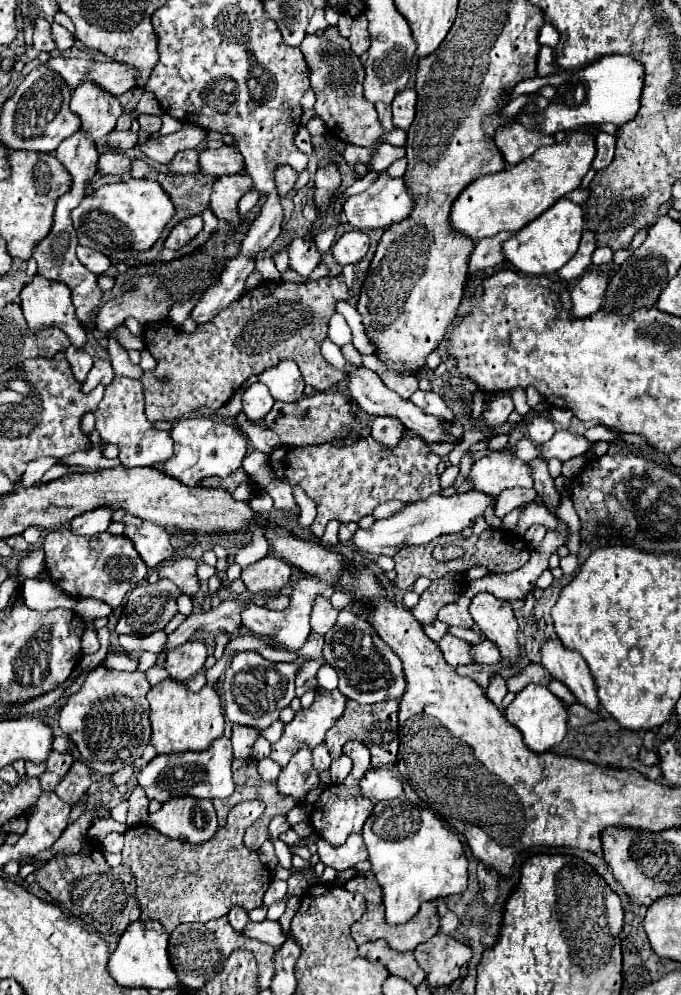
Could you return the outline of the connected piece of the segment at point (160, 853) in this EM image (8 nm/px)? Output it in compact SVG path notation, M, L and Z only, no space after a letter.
M243 801L235 805L227 817L227 825L207 841L207 845L183 845L183 841L167 841L157 829L151 829L151 825L135 825L125 831L125 847L121 851L123 863L131 867L135 881L137 881L137 899L141 905L141 921L161 921L171 933L181 923L207 923L209 919L217 919L229 913L233 905L243 907L245 911L251 911L255 907L263 905L263 895L271 885L271 871L267 865L259 861L259 855L245 847L243 833L247 825L255 823L259 815L263 813L261 801Z

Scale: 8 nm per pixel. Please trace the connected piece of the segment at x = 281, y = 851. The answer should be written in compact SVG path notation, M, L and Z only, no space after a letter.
M268 834L268 839L273 843L275 854L278 858L278 863L283 868L291 868L292 867L292 853L290 847L288 847L283 841L279 838L272 839Z

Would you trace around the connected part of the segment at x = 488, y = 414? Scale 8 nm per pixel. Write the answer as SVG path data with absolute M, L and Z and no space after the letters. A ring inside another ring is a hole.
M503 395L503 397L491 401L489 409L481 415L481 419L485 421L487 427L499 427L499 425L503 425L503 423L507 421L507 417L509 417L513 411L515 411L515 405L513 405L511 397L509 397L509 395Z

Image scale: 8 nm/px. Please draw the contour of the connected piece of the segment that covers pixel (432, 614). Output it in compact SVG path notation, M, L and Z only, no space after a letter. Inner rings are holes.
M437 581L437 583L433 583L433 585L431 585L423 595L421 595L419 605L413 607L411 613L413 613L413 617L415 617L419 623L427 625L427 623L435 621L439 609L441 609L443 605L451 603L451 601L453 601L453 597L451 597L449 591L439 593L439 581ZM433 591L435 591L435 593L433 593Z

